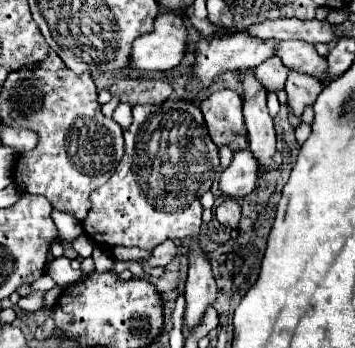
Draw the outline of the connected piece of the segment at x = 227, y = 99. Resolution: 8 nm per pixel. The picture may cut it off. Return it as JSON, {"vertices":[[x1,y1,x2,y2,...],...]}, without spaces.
{"vertices":[[217,91,199,107,203,111,209,135,217,147,229,147,233,153,249,147,249,139,239,139,247,137,247,127,241,113,243,99,235,91]]}

